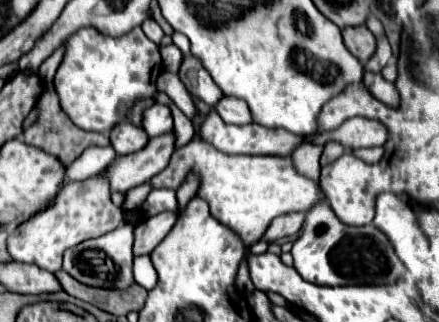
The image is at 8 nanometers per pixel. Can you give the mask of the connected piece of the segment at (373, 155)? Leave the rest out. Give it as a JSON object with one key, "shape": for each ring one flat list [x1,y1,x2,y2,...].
{"shape":[[375,146,375,148,357,148,357,150,351,150,357,158,361,158,361,160,365,160,365,162,369,162,369,164,375,164,375,162,379,162,381,160,381,156,383,156,383,148,379,148,379,146]]}

